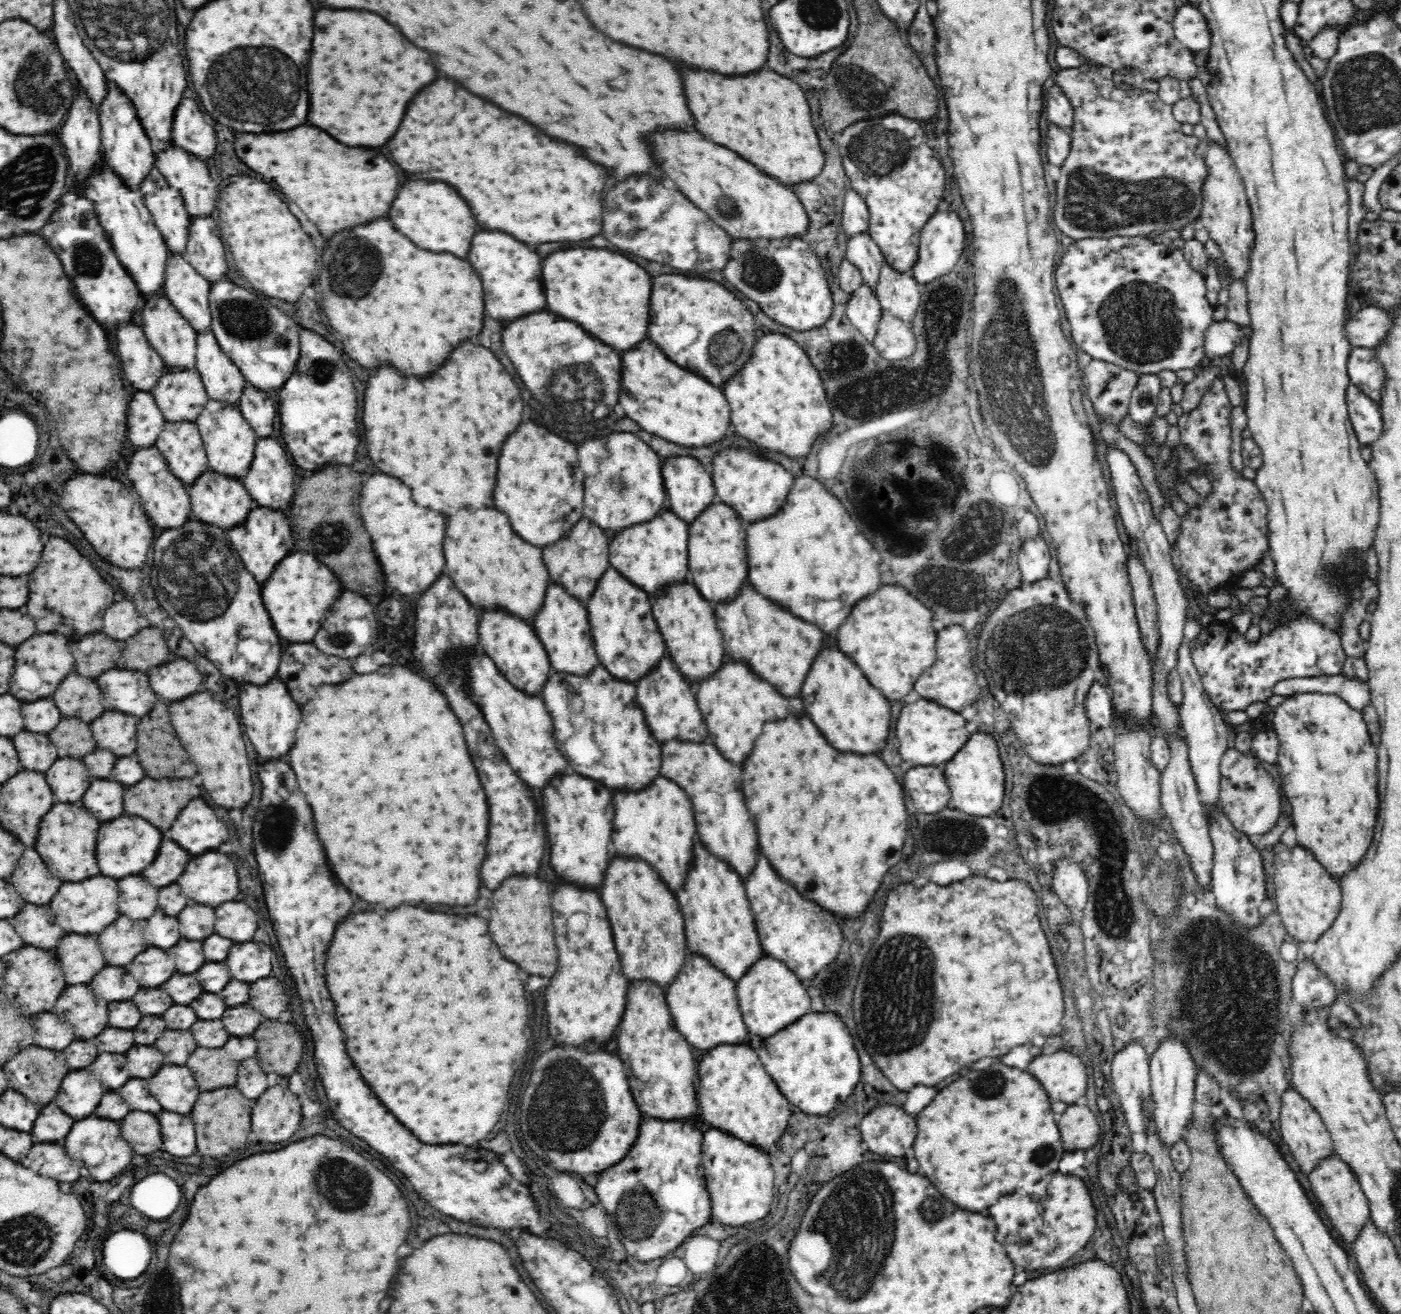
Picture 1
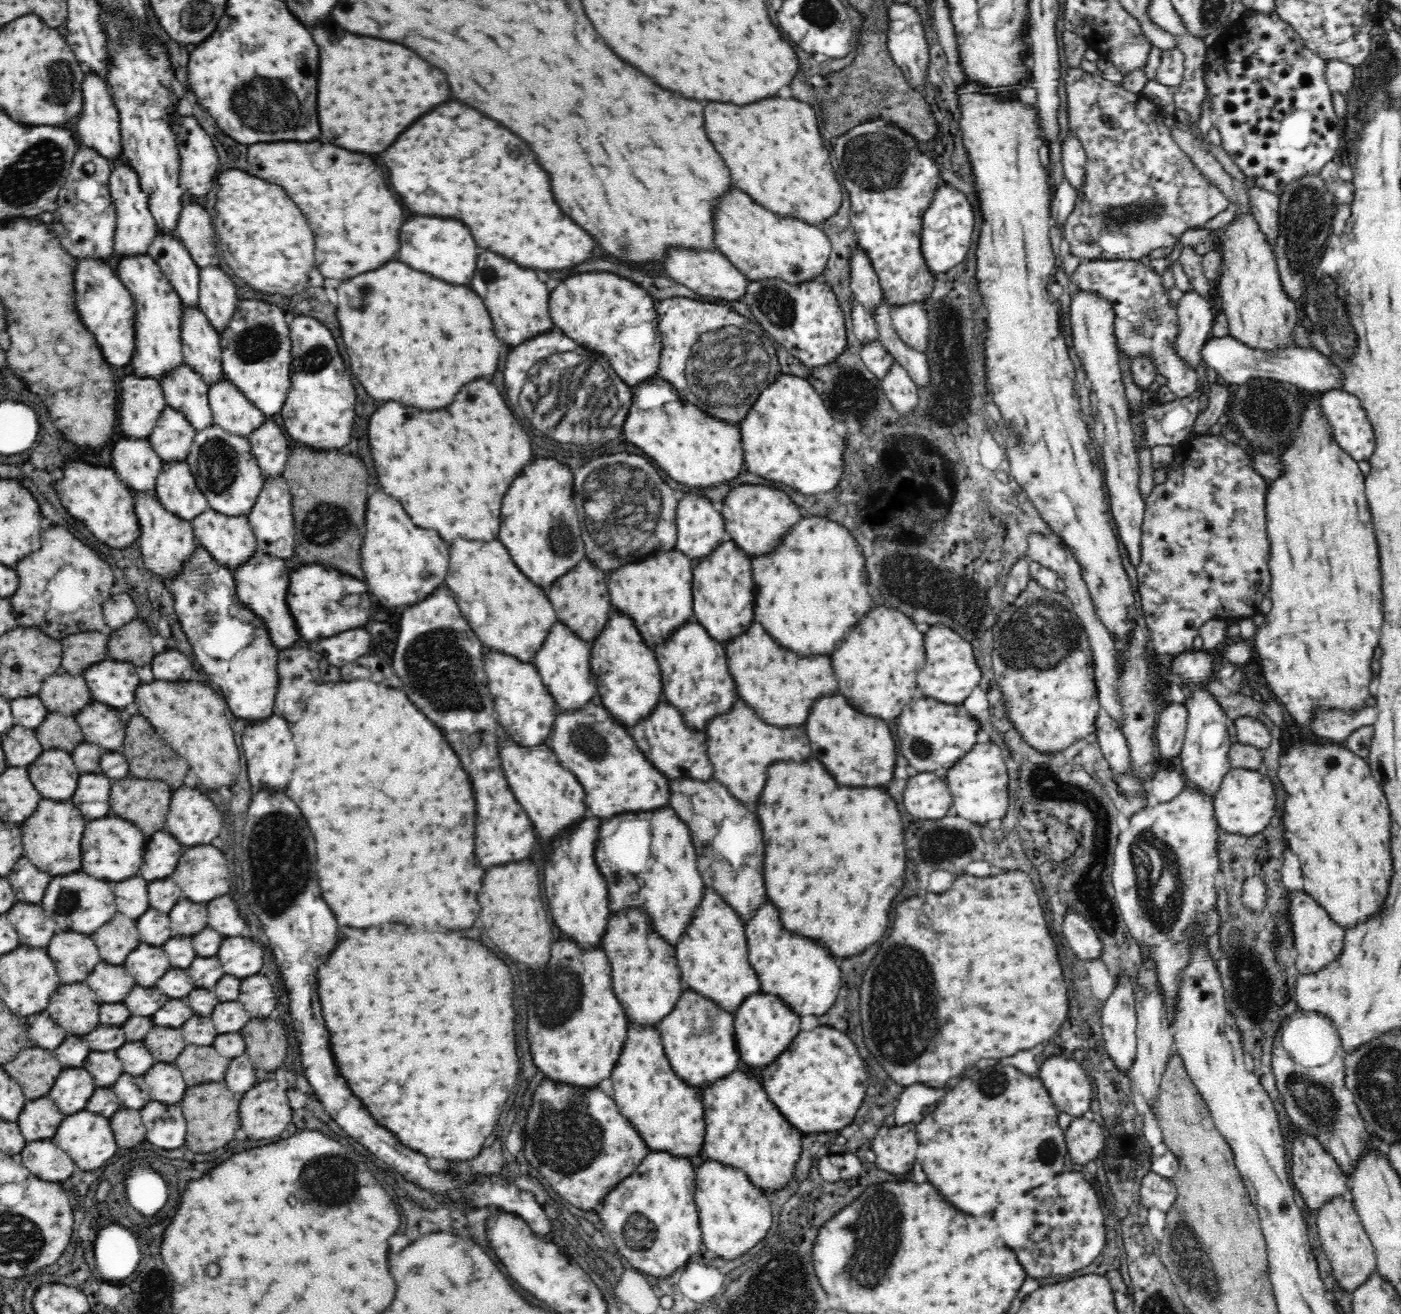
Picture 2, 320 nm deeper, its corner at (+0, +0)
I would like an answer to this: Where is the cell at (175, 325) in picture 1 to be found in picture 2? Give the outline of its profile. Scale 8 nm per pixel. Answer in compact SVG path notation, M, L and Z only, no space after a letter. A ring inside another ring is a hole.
M182 363L170 376L160 380L166 406L184 413L186 421L200 432L213 424L213 414L209 407L208 385L192 371L192 367Z

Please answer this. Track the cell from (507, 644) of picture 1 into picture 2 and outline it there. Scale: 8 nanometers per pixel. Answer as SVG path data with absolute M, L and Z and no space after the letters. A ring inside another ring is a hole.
M490 650L484 655L484 672L487 687L490 689L495 706L495 718L499 732L514 739L514 743L524 747L537 747L549 742L551 728L557 717L558 710L555 700L544 687L542 677L533 663L524 663L514 656Z

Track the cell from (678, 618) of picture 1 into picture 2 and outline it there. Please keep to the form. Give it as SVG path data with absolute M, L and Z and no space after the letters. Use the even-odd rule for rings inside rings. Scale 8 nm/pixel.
M696 620L683 624L667 641L652 649L660 665L663 698L682 713L682 719L690 729L705 732L712 716L732 708L738 696L728 674L724 644L713 639Z

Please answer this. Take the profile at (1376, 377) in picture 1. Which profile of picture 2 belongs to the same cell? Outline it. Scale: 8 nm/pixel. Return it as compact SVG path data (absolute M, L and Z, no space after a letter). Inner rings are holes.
M1230 335L1221 338L1210 336L1202 348L1201 358L1204 364L1218 372L1220 378L1232 385L1243 384L1254 378L1266 378L1281 381L1298 389L1324 393L1340 389L1343 384L1342 369L1334 363L1334 359L1310 348L1296 347L1280 352L1263 352L1249 348Z

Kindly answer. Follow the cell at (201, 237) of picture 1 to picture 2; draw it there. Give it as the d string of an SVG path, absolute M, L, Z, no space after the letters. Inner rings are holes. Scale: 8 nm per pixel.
M218 267L200 269L199 309L220 333L232 322L239 299L232 280Z

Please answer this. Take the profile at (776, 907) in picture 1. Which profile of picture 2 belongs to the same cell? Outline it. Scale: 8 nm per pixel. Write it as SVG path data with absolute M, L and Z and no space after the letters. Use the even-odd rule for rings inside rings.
M768 902L746 924L746 936L750 964L760 981L760 993L780 997L800 1018L822 1016L830 1010L838 998L842 972L836 960L820 944L784 930L776 908Z

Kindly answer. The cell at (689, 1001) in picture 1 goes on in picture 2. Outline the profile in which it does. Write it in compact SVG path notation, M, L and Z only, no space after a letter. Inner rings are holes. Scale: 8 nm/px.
M684 990L676 1006L662 1019L658 1029L672 1071L690 1087L702 1090L704 1086L710 1086L740 1068L740 1055L734 1036L734 1015L718 1007L710 999Z

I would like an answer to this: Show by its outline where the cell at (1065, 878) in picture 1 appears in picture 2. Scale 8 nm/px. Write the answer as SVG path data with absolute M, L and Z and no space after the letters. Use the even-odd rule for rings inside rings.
M1066 914L1064 918L1064 936L1082 963L1101 960L1102 941L1086 919L1078 914Z

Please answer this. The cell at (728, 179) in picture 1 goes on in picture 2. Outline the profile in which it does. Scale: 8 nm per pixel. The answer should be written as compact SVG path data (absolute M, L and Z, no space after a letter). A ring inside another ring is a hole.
M738 187L716 203L713 214L716 250L720 251L749 281L780 279L790 284L821 280L831 255L831 242L820 226L795 217L779 217L756 204Z

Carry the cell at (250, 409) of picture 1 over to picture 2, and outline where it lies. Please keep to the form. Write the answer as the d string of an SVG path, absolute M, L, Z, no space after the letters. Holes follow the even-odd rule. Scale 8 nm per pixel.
M272 418L257 428L249 436L252 454L265 479L273 479L283 474L288 460L288 440L282 428Z

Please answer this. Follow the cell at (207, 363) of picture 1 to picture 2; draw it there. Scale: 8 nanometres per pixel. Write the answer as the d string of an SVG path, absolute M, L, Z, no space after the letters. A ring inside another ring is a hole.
M228 379L208 389L213 424L238 436L249 436L270 419L252 404Z

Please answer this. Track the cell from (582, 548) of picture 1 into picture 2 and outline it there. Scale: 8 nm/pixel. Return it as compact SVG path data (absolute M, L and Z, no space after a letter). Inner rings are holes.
M584 558L580 564L569 570L566 576L553 582L548 592L548 598L554 606L558 622L566 625L570 631L589 644L604 630L608 619L615 610L610 600L607 579L608 574L604 574L604 571Z

